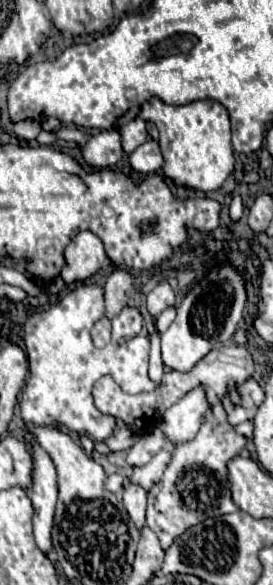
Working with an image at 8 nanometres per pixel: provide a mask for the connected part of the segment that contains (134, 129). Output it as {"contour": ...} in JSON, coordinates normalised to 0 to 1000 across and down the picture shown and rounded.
{"contour":[[[491,202],[484,209],[469,209],[462,215],[440,219],[440,229],[447,229],[447,250],[454,250],[454,260],[476,263],[491,260],[513,246],[535,243],[542,236],[542,226],[535,226],[535,212],[520,202]]]}

